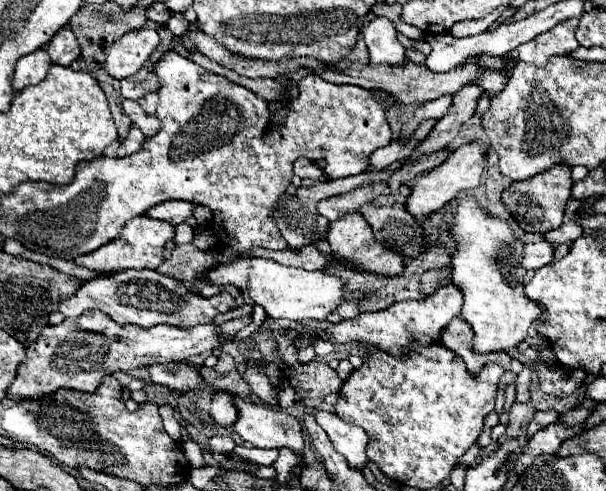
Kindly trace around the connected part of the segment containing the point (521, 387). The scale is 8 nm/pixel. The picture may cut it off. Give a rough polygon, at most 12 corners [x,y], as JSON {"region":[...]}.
{"region":[[530,365],[518,373],[516,401],[530,399],[532,369]]}

